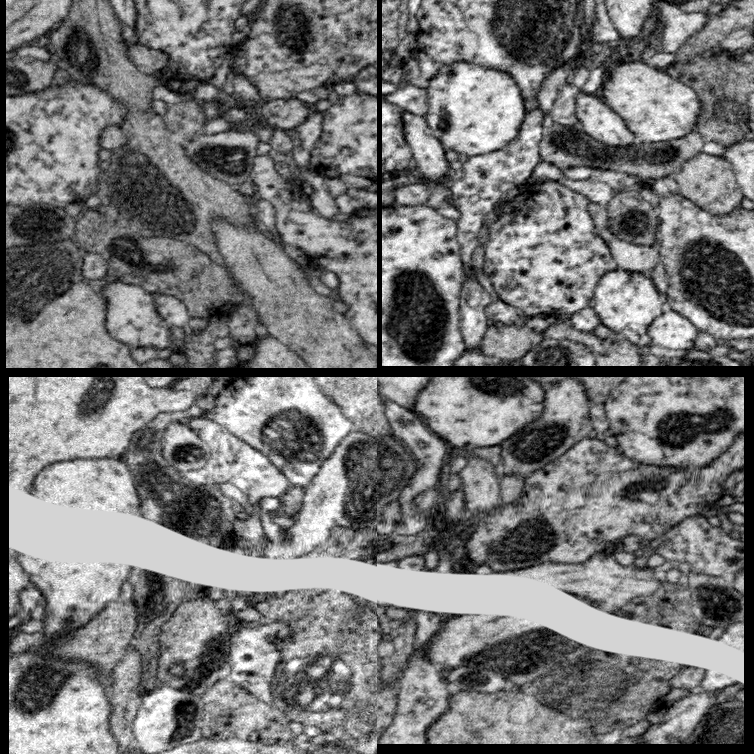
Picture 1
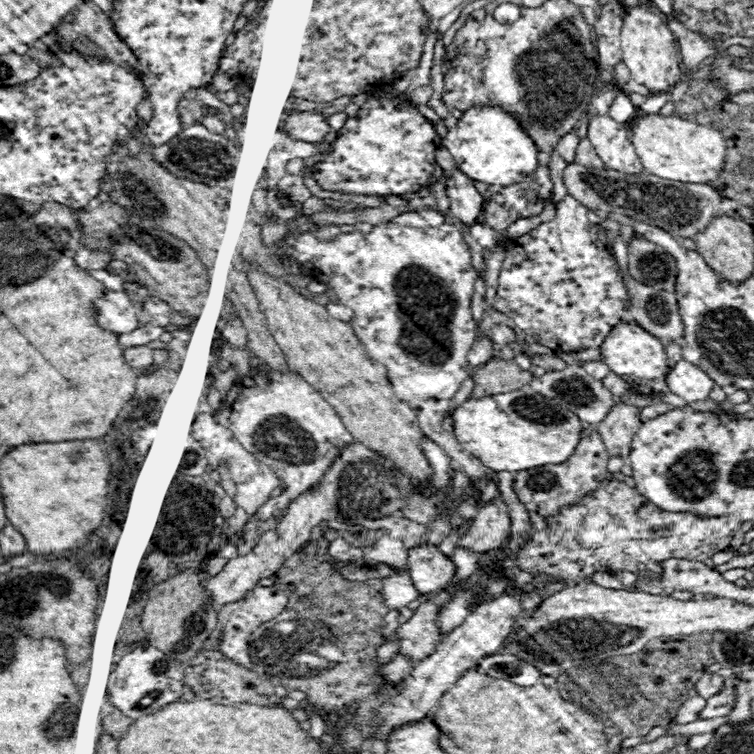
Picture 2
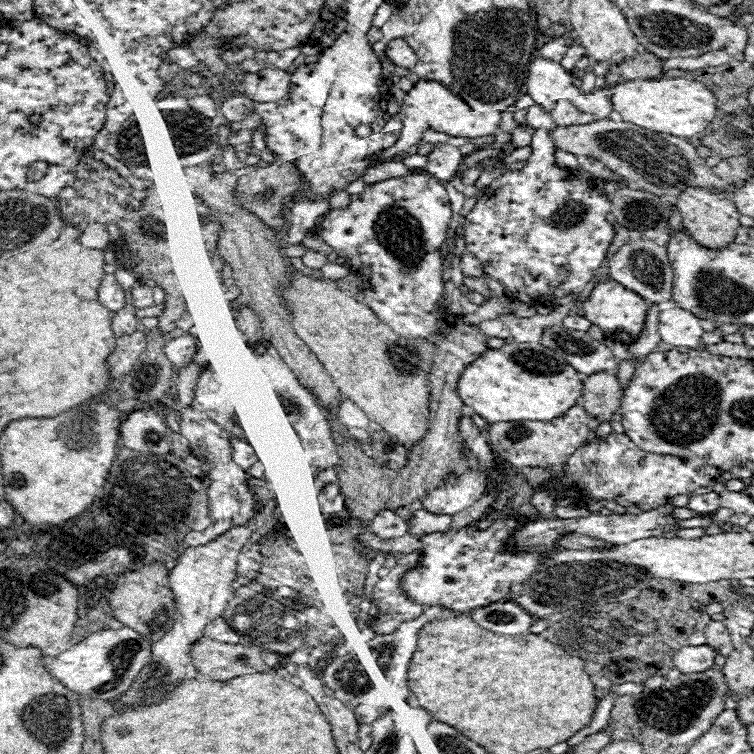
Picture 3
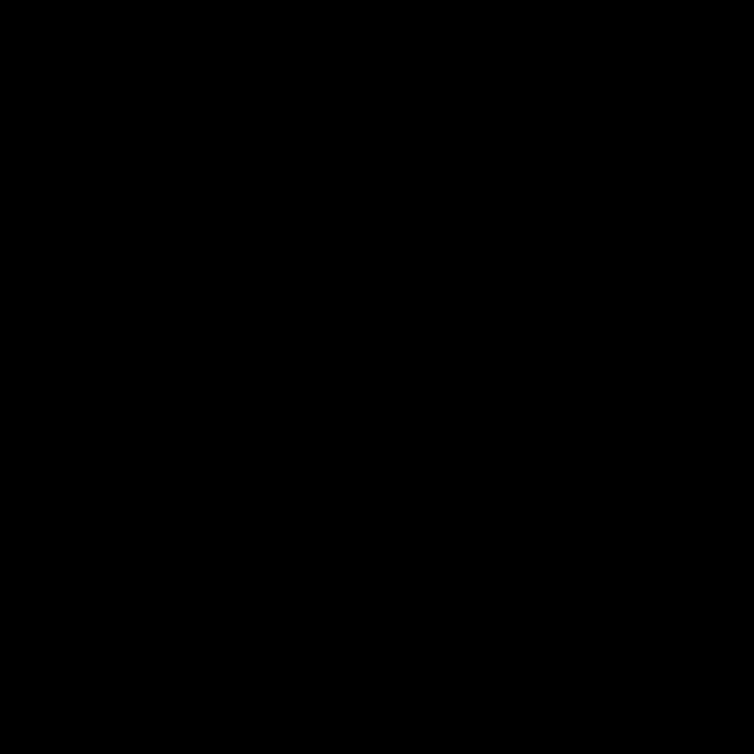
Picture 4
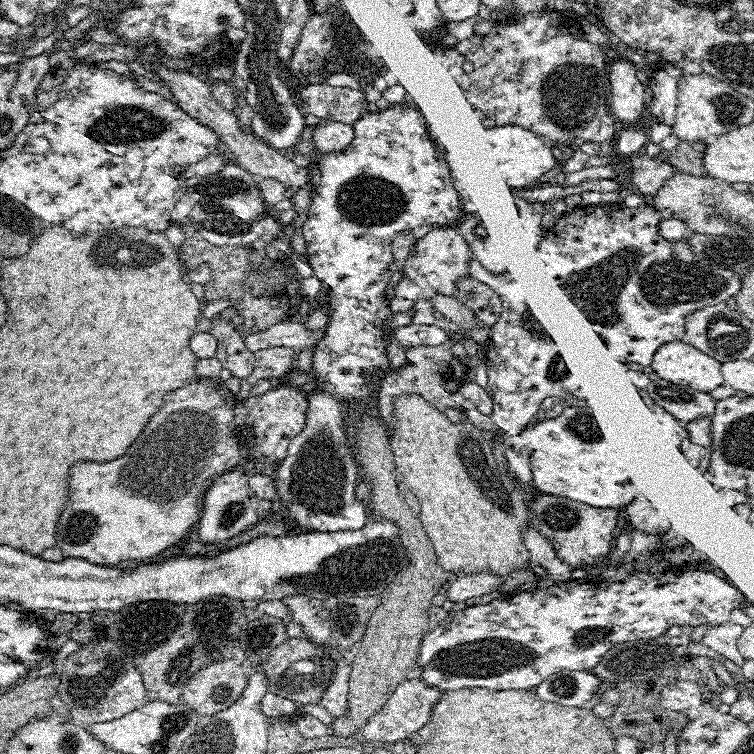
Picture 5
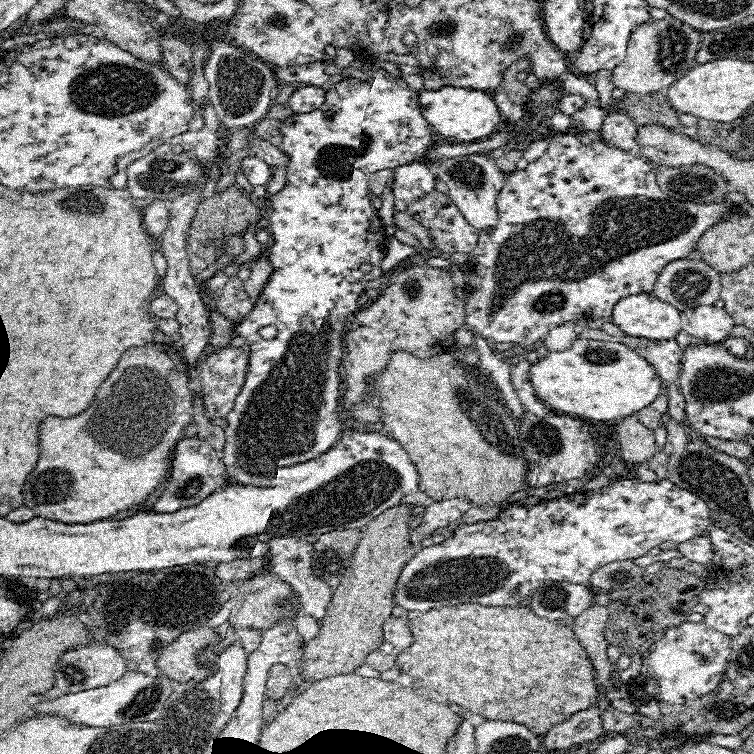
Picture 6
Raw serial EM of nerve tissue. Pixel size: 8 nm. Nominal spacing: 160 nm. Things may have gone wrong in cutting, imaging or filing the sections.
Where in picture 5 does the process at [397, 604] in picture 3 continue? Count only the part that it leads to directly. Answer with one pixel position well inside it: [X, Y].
[411, 707]

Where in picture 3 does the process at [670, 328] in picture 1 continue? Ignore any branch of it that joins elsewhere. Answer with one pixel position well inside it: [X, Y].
[677, 327]

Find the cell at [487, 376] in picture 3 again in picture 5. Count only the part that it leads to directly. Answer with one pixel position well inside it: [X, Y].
[579, 453]

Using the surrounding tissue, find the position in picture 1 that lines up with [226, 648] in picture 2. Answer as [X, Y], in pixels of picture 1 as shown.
[243, 685]

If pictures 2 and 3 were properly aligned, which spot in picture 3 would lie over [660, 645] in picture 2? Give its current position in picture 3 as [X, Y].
[653, 589]

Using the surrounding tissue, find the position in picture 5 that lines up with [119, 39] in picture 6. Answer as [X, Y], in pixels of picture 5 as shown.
[151, 69]

